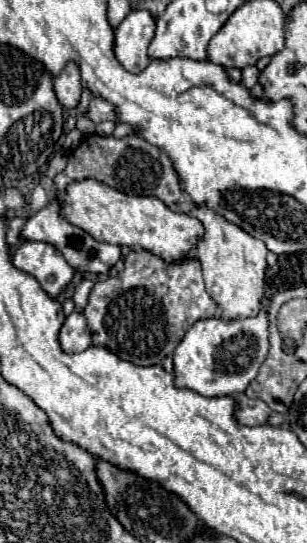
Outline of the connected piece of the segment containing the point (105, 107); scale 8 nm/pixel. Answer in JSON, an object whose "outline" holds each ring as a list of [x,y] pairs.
{"outline":[[[93,97],[93,99],[91,99],[89,117],[91,117],[95,123],[105,121],[105,119],[115,121],[115,123],[119,121],[119,119],[115,117],[115,105],[111,105],[109,101],[103,101],[103,97]]]}

